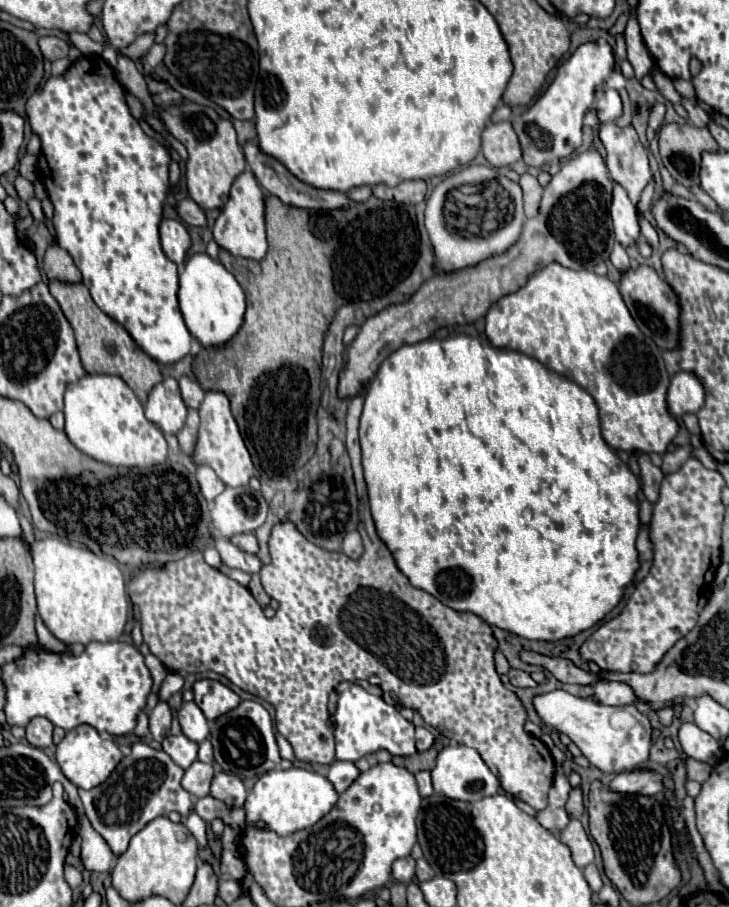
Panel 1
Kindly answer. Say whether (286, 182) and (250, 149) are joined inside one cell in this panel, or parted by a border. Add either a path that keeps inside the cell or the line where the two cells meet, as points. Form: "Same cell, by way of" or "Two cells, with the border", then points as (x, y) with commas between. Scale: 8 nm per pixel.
Same cell, by way of (283, 173), (269, 162), (257, 160)

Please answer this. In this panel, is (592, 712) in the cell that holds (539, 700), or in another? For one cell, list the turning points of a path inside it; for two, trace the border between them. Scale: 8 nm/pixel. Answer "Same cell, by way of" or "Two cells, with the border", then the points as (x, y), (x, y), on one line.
Same cell, by way of (566, 706)

